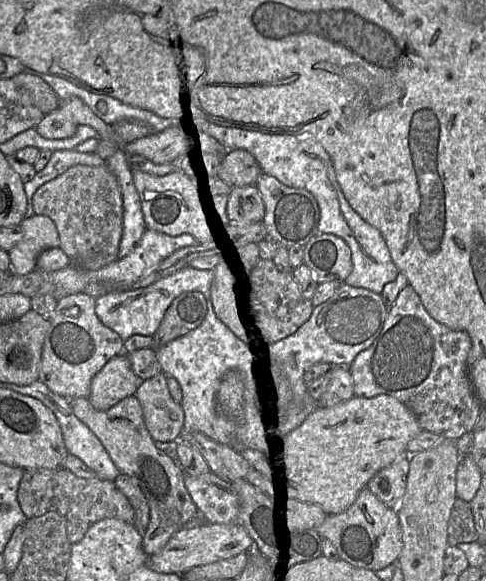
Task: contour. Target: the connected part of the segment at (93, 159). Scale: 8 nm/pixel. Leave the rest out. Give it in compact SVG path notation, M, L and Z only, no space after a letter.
M73 149L53 151L45 168L36 173L33 179L24 183L24 191L27 197L25 219L35 215L32 198L36 190L43 184L55 179L75 165L101 166L105 162L106 160L94 152L77 152Z

